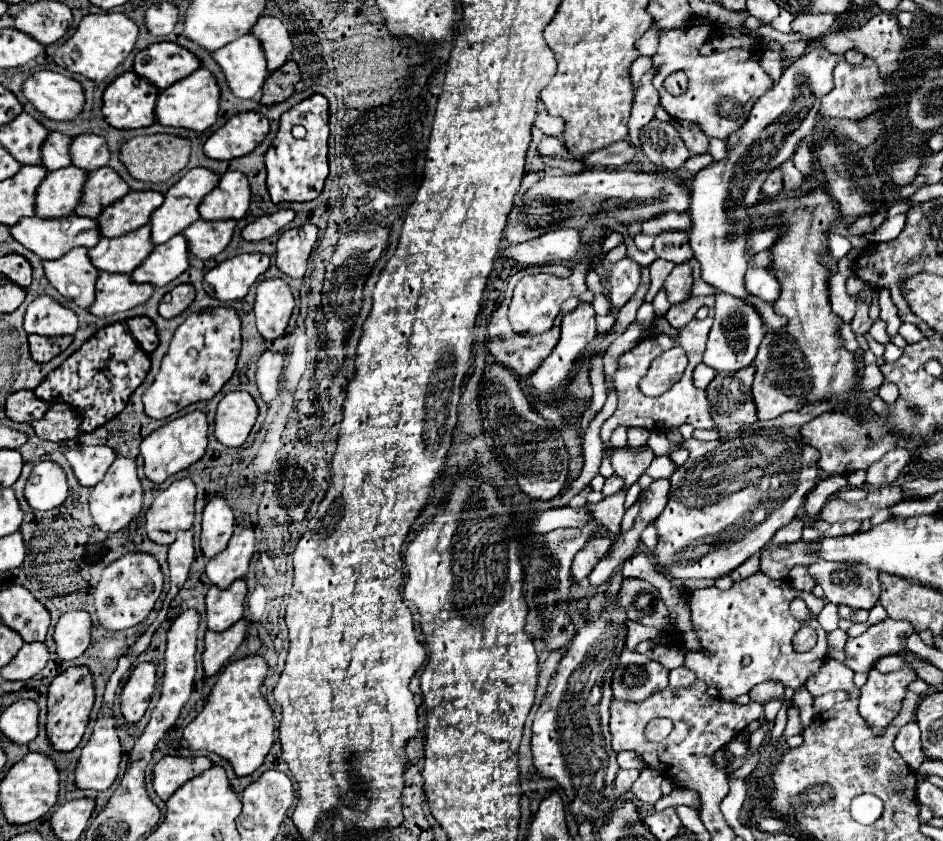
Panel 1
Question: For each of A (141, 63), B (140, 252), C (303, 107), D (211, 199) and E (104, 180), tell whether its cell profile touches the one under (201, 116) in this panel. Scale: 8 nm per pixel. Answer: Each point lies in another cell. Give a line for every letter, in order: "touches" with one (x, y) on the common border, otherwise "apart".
A: touches (182, 78)
B: apart
C: apart
D: apart
E: apart

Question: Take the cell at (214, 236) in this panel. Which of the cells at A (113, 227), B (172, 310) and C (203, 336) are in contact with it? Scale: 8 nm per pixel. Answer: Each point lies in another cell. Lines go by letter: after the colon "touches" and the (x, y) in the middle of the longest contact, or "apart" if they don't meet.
A: apart
B: apart
C: apart

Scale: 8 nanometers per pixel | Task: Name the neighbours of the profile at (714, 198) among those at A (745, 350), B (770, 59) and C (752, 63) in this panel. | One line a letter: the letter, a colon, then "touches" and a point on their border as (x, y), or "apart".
A: touches (748, 303)
B: touches (780, 76)
C: touches (750, 111)

